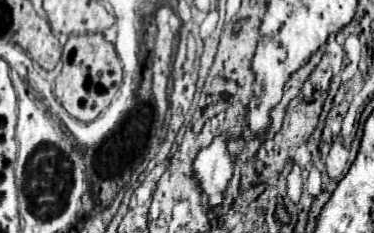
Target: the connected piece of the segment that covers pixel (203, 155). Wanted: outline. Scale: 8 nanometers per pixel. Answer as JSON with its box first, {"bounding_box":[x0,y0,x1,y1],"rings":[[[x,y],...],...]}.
{"bounding_box":[194,136,232,206],"rings":[[[220,136],[208,148],[200,150],[194,160],[194,172],[208,206],[222,204],[222,192],[232,176],[232,156],[228,154],[226,140]]]}

